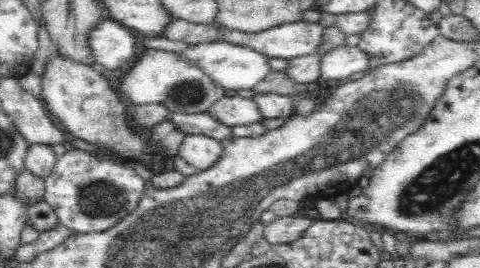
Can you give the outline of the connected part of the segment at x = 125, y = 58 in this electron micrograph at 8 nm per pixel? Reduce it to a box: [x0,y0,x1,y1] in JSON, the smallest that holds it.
[85,18,135,70]

